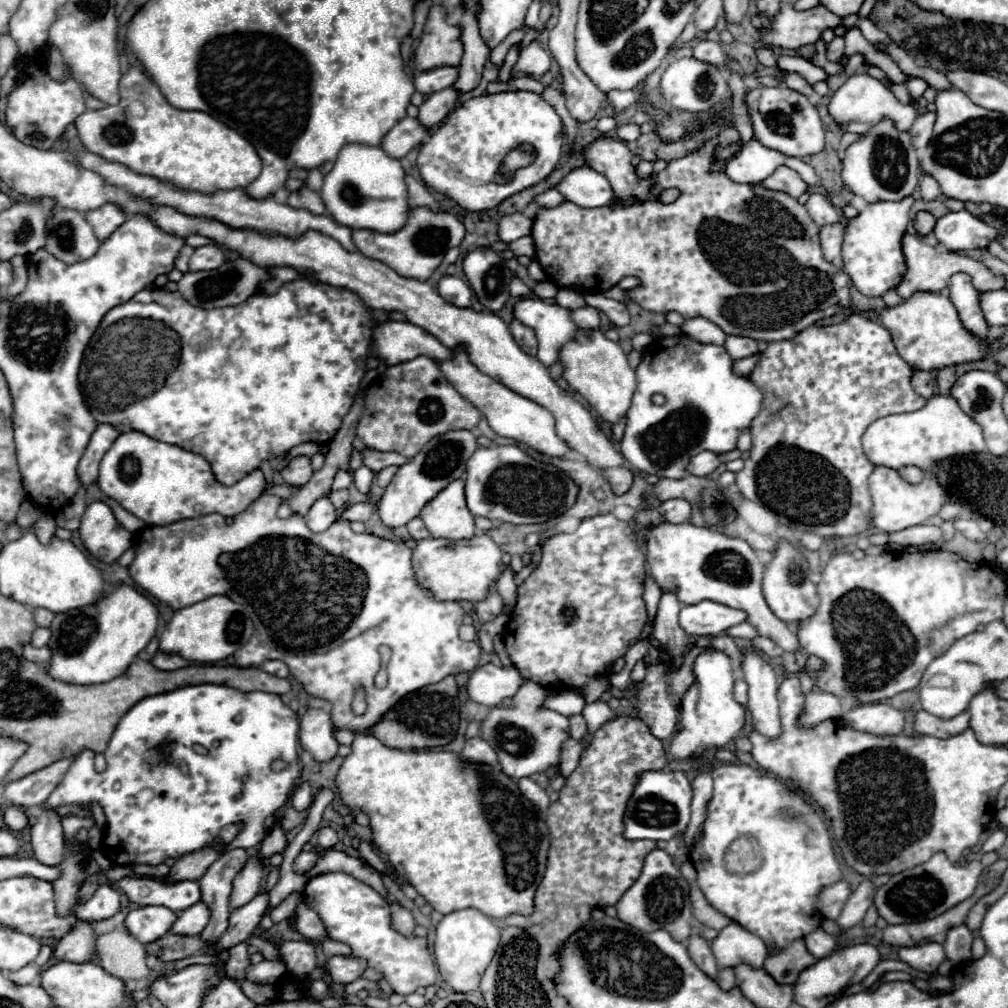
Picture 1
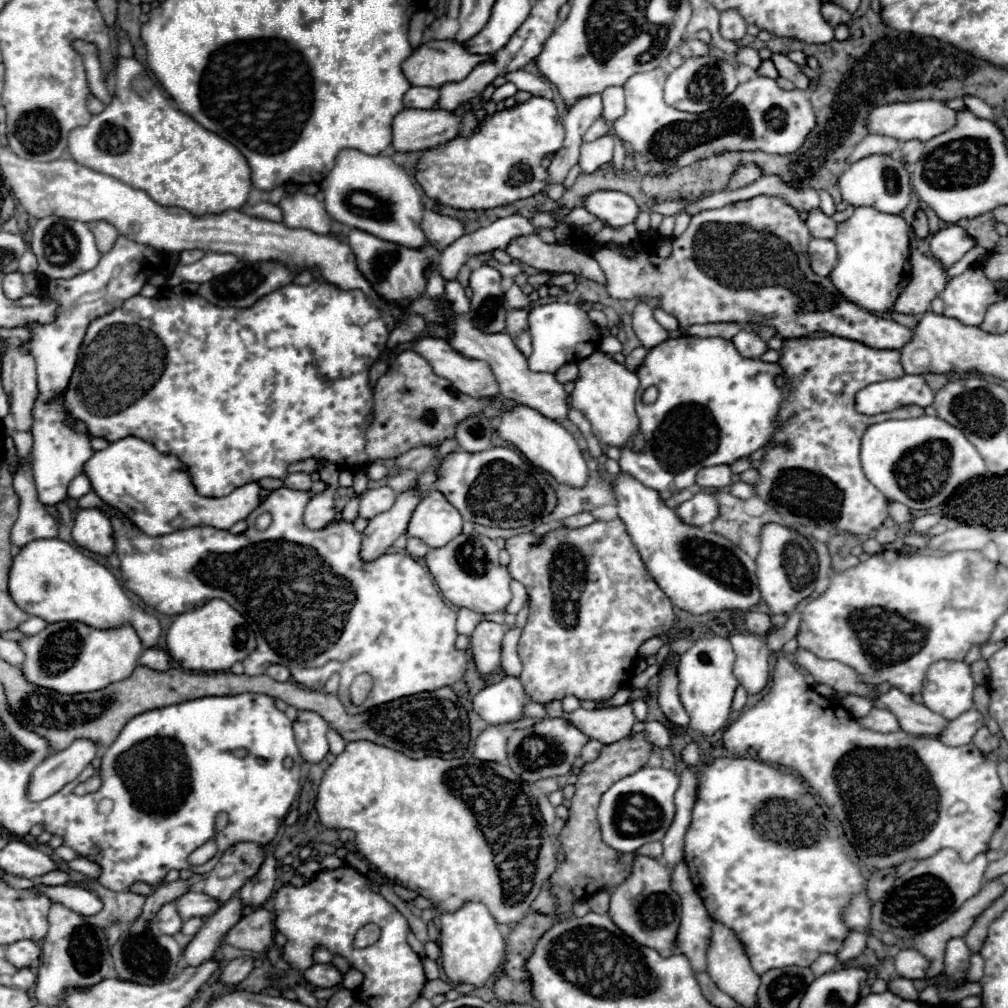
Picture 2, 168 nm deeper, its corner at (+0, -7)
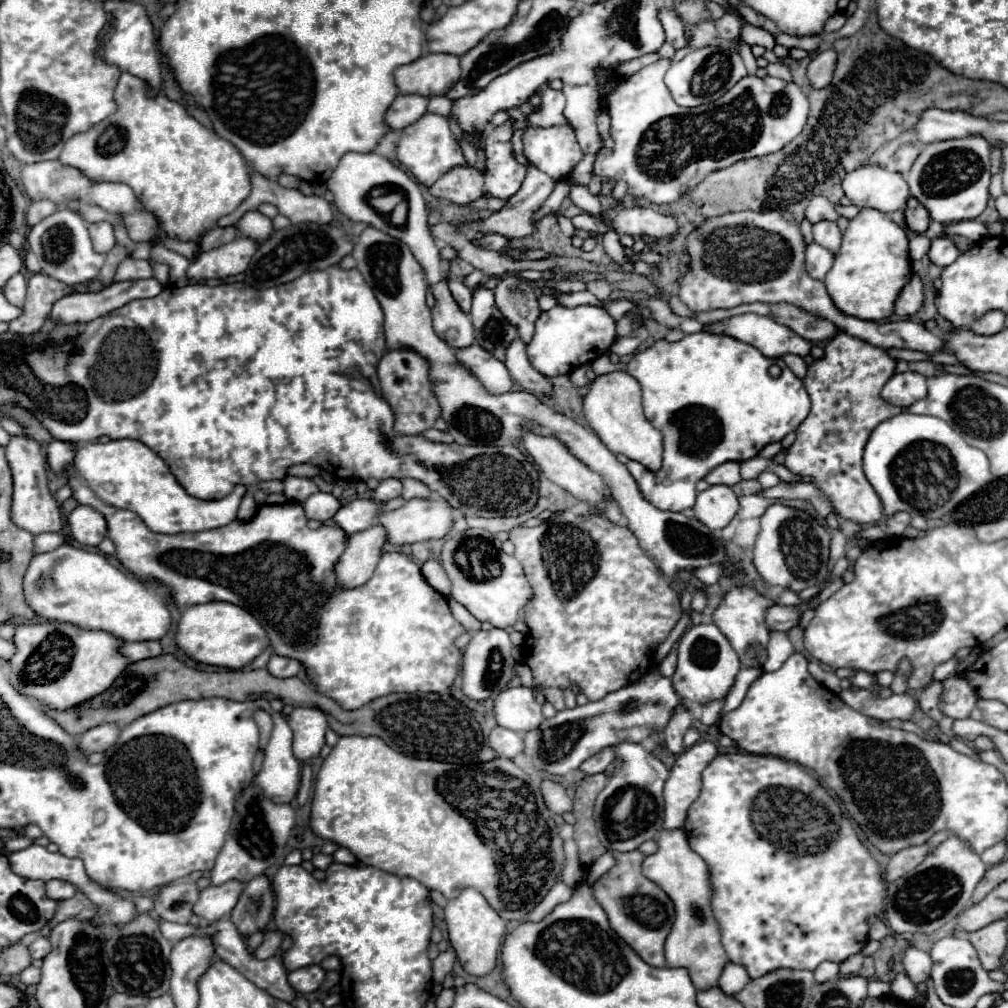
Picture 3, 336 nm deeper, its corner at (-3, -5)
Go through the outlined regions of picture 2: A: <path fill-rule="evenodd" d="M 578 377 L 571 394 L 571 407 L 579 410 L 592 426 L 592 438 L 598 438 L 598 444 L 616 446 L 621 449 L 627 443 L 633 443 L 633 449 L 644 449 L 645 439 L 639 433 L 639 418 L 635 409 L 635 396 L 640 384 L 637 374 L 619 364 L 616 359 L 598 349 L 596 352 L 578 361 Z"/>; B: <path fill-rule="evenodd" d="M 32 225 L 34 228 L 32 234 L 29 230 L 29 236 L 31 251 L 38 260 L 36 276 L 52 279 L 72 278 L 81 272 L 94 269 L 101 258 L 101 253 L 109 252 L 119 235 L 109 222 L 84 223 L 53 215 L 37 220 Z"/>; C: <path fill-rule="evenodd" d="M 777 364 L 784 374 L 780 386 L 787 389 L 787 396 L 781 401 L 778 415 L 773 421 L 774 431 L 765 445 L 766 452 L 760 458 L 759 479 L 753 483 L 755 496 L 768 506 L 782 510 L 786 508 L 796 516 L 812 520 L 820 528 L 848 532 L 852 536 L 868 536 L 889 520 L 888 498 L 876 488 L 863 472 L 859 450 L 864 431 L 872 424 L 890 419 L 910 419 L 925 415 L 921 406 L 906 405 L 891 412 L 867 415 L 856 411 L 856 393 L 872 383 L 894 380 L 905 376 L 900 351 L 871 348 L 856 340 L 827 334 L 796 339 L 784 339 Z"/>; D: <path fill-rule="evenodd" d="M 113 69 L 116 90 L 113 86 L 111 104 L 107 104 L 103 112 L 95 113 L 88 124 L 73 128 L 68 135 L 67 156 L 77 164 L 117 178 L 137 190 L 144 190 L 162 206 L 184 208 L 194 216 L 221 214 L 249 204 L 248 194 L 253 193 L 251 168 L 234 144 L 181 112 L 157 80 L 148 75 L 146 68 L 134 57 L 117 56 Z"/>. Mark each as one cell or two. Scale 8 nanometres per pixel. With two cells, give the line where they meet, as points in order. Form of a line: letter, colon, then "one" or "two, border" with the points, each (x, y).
A: one
B: two, border (88, 223), (87, 226), (94, 237), (95, 246), (100, 253)
C: one
D: one

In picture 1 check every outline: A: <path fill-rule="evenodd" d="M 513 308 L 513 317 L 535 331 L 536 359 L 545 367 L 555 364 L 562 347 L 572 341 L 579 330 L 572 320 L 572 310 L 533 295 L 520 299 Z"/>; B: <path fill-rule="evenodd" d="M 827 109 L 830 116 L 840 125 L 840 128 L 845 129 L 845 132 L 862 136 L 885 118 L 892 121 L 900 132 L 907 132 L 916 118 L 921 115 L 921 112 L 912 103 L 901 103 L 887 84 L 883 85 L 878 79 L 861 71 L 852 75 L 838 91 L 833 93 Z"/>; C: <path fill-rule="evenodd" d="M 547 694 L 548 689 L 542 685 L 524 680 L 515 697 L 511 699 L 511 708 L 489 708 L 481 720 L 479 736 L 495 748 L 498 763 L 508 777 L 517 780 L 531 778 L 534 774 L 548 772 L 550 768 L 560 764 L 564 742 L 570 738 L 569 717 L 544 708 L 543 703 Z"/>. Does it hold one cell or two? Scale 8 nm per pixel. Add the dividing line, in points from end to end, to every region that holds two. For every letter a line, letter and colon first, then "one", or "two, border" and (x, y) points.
A: one
B: one
C: one

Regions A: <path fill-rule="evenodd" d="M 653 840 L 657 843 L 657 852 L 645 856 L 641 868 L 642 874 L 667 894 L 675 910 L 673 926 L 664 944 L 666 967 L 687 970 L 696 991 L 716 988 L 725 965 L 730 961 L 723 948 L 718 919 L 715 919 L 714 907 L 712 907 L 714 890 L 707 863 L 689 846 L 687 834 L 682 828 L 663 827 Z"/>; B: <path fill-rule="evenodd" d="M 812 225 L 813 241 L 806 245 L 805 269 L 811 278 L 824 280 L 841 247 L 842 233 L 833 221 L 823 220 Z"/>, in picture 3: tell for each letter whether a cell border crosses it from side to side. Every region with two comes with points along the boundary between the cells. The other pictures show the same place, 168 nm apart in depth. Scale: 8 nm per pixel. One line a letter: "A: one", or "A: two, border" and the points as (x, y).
A: one
B: two, border (812, 242), (815, 241), (834, 254)

